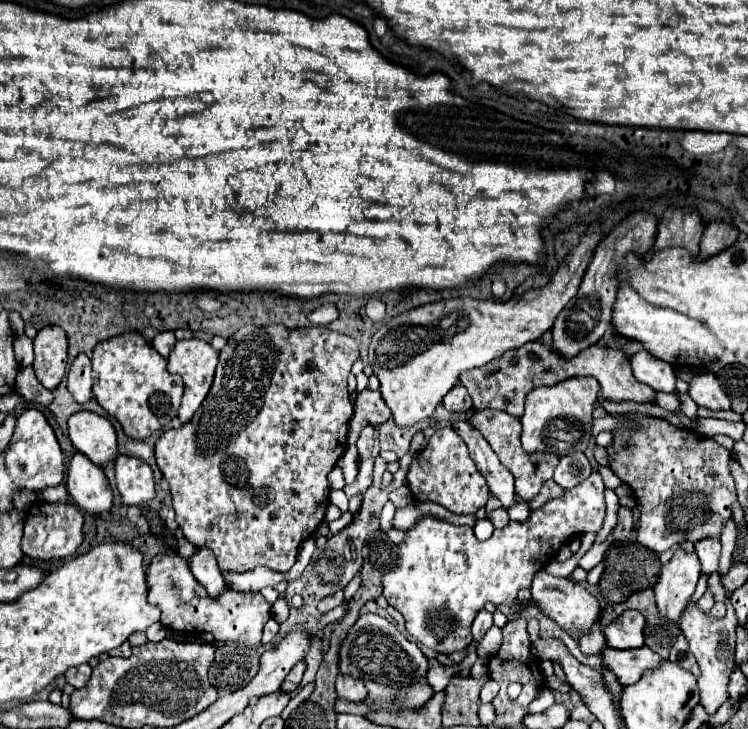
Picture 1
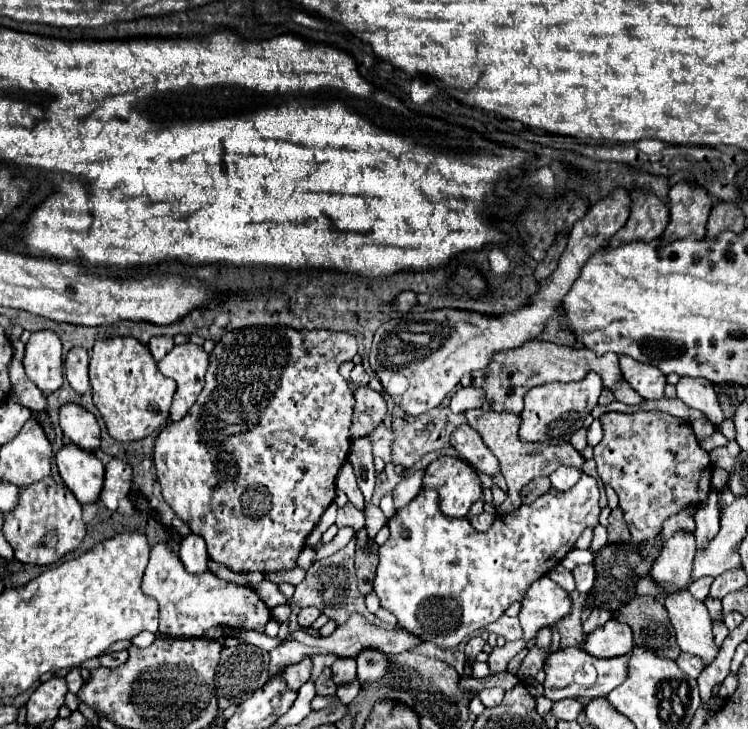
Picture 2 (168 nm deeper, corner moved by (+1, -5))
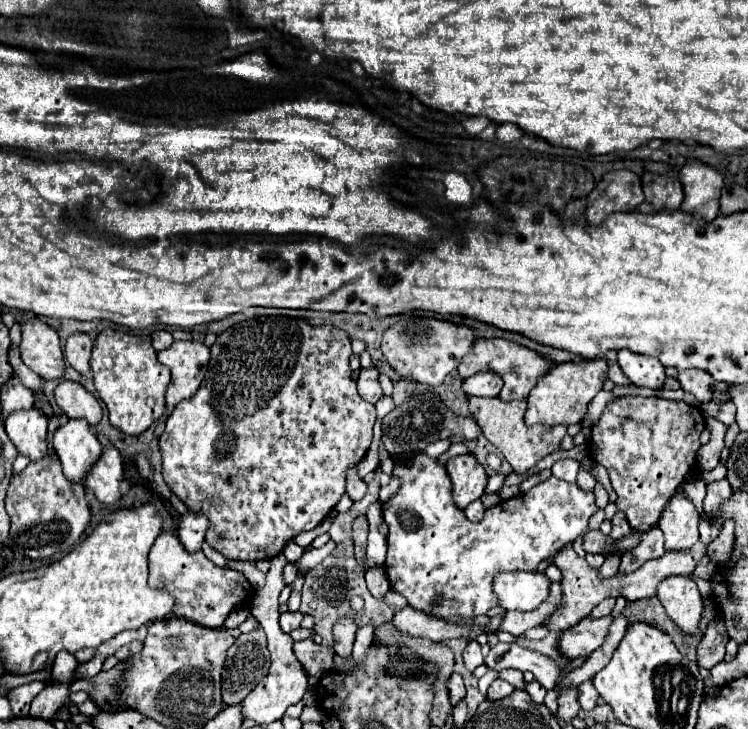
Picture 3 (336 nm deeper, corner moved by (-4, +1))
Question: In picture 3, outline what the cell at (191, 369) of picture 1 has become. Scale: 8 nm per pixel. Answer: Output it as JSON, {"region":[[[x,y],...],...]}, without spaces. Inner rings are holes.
{"region":[[[174,341],[174,345],[158,353],[158,361],[172,371],[172,381],[166,393],[166,405],[176,407],[180,401],[192,397],[198,391],[200,383],[204,381],[204,375],[208,371],[208,361],[210,361],[210,349],[200,341]]]}

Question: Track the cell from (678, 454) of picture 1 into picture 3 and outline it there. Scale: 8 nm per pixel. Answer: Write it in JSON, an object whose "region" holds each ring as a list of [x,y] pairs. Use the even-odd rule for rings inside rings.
{"region":[[[620,397],[610,401],[600,421],[592,427],[592,441],[588,443],[590,453],[596,463],[608,469],[612,487],[618,493],[616,505],[638,533],[648,533],[660,521],[664,507],[678,493],[678,487],[698,471],[696,451],[700,449],[700,433],[704,427],[704,417],[696,407],[660,397]]]}

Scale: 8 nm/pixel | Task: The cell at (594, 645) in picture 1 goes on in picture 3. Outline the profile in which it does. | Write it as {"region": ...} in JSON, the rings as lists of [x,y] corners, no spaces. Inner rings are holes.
{"region":[[[606,597],[602,603],[598,603],[598,605],[592,609],[590,617],[592,617],[592,619],[600,619],[600,617],[606,617],[606,615],[610,615],[610,613],[612,613],[612,609],[614,609],[614,605],[616,605],[616,599],[612,599],[612,597]]]}

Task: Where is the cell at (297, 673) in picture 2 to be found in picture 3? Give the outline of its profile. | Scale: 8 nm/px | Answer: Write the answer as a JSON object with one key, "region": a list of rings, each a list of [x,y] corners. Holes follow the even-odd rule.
{"region":[[[304,639],[304,641],[294,643],[294,655],[302,663],[302,667],[308,675],[324,677],[324,673],[328,673],[332,669],[334,649],[322,647],[322,645],[314,643],[312,639]]]}

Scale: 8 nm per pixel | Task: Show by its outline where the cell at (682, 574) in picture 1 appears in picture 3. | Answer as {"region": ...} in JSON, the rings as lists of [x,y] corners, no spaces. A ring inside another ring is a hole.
{"region":[[[676,493],[666,505],[658,523],[658,527],[666,537],[664,549],[666,551],[690,549],[700,537],[698,523],[700,515],[694,509],[694,505],[682,493]]]}

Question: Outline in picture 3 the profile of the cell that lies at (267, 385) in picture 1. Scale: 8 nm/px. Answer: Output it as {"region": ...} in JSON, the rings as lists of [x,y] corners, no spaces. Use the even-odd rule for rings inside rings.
{"region":[[[254,317],[246,319],[224,333],[218,335],[216,343],[212,345],[212,359],[208,373],[194,397],[188,401],[180,401],[172,415],[166,421],[166,429],[160,435],[160,449],[162,449],[162,477],[166,485],[172,489],[172,493],[186,503],[186,507],[196,513],[206,513],[204,503],[210,503],[212,499],[220,499],[220,503],[214,505],[214,513],[210,511],[210,529],[206,533],[206,543],[220,551],[226,559],[236,561],[260,561],[260,559],[272,559],[276,553],[282,553],[286,543],[290,543],[298,533],[314,529],[318,523],[326,519],[326,515],[336,507],[340,497],[346,493],[346,481],[344,473],[350,465],[358,463],[372,441],[372,427],[376,421],[374,405],[364,401],[356,391],[356,381],[352,379],[352,371],[348,365],[348,357],[352,355],[352,339],[346,331],[324,325],[314,327],[308,325],[302,319],[294,317]]]}

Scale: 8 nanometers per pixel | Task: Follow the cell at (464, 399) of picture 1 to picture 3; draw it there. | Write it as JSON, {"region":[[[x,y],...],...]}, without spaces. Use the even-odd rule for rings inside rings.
{"region":[[[492,371],[476,373],[464,379],[464,385],[462,385],[462,391],[468,397],[498,397],[500,389],[502,389],[502,379]]]}

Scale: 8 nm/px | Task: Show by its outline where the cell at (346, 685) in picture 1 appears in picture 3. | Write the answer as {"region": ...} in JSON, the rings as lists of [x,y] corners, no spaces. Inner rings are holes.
{"region":[[[340,619],[334,625],[334,637],[336,637],[334,651],[336,651],[336,655],[340,655],[344,659],[348,659],[352,655],[354,635],[356,635],[356,623],[352,619]]]}

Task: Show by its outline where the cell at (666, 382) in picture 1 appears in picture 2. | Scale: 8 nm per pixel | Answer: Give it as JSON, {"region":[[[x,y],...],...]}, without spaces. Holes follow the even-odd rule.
{"region":[[[619,357],[623,379],[643,397],[643,399],[661,399],[667,385],[665,375],[655,365],[639,363],[631,357]]]}

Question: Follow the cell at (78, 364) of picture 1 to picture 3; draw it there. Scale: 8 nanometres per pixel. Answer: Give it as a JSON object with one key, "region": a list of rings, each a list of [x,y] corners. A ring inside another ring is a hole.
{"region":[[[74,333],[68,337],[66,347],[64,347],[64,357],[84,377],[92,373],[90,353],[92,353],[92,339],[86,333]]]}

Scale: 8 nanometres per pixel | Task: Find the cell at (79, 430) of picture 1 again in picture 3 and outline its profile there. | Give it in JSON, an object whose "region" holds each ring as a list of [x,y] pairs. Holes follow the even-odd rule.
{"region":[[[64,381],[54,391],[56,403],[68,419],[86,419],[88,425],[98,425],[102,419],[102,407],[94,395],[90,395],[80,383]]]}

